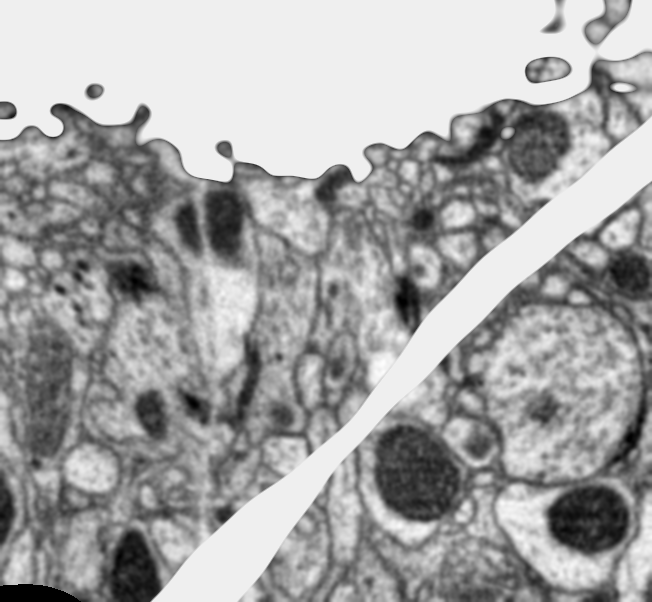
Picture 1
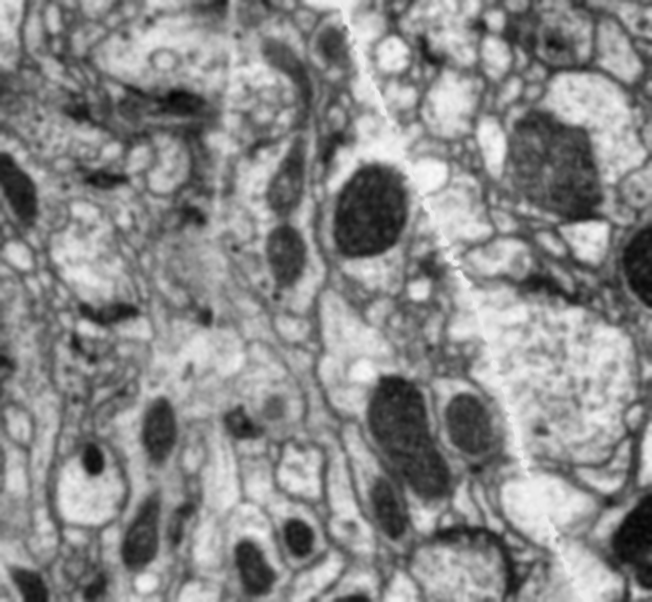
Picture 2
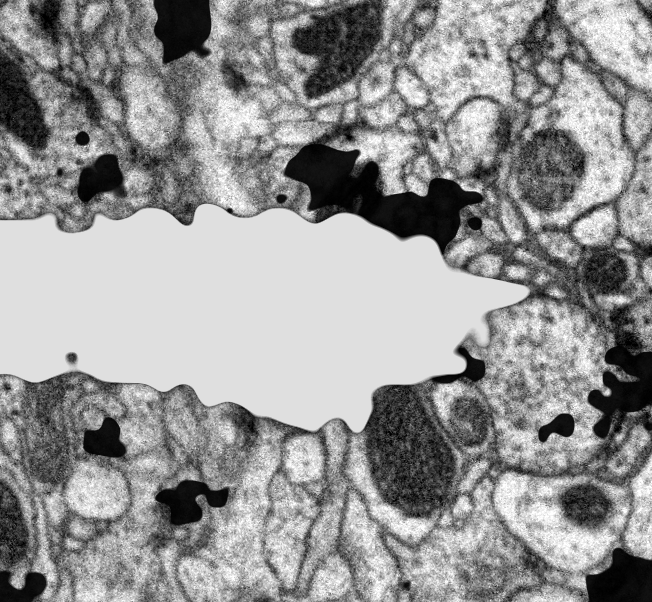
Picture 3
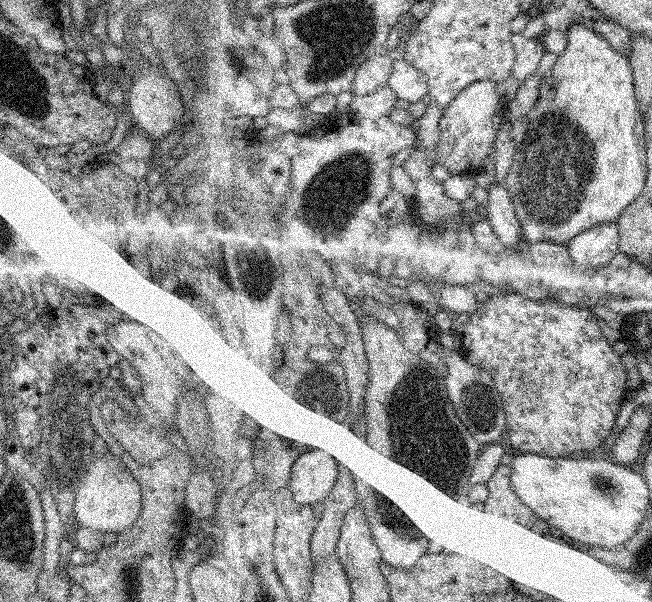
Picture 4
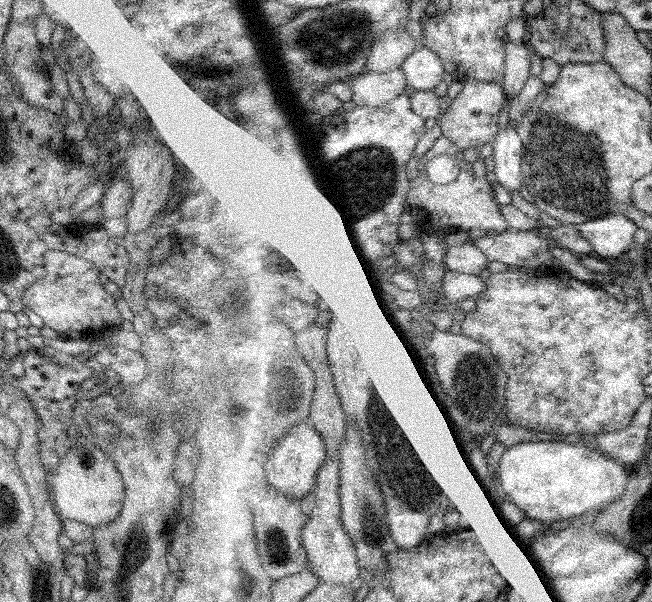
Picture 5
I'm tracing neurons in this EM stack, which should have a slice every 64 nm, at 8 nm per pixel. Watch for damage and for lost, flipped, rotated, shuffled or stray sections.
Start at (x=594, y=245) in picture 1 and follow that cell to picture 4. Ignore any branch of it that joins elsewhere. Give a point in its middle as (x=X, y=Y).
(x=554, y=261)

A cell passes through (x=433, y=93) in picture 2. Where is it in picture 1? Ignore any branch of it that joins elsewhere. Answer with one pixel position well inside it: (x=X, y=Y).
(x=465, y=125)

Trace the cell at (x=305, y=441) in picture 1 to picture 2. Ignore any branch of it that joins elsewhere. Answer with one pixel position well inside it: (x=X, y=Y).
(x=301, y=473)

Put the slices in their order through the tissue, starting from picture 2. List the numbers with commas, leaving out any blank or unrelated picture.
2, 5, 4, 3, 1

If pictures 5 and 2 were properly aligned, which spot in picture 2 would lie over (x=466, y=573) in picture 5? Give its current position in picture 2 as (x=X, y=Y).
(x=476, y=571)

